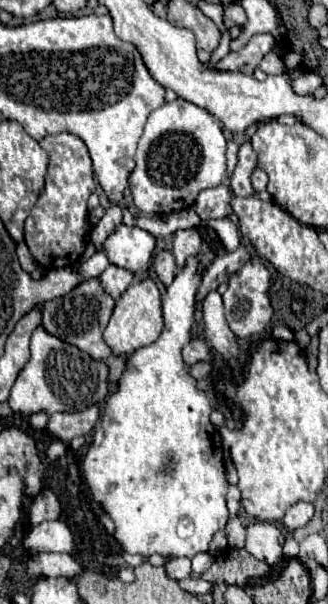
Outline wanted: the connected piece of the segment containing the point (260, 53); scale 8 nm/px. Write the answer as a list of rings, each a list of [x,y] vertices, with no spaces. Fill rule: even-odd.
[[[269,33],[253,35],[251,41],[241,51],[231,51],[225,59],[221,59],[215,69],[221,71],[241,71],[247,75],[253,75],[253,71],[259,67],[261,59],[275,47],[275,39]]]

